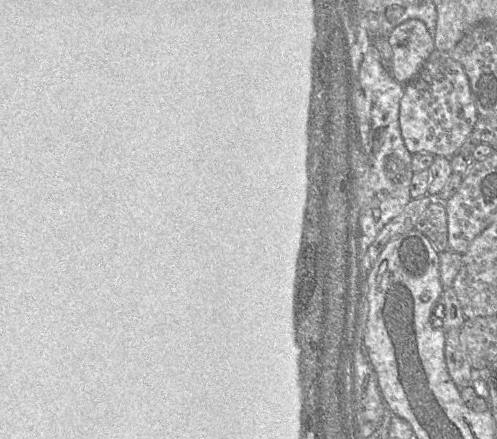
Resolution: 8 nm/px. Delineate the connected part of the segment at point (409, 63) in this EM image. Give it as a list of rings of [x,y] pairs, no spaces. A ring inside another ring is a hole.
[[[418,19],[398,25],[388,36],[388,41],[392,49],[390,72],[401,84],[410,82],[436,49],[433,37]]]

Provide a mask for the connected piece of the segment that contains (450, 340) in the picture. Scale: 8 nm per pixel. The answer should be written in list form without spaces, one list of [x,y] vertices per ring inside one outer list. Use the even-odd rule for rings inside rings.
[[[460,328],[446,332],[445,361],[448,373],[455,385],[462,389],[471,384],[472,365],[468,354],[460,342]]]

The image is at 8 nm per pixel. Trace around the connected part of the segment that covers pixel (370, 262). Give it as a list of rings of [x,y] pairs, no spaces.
[[[429,195],[412,198],[403,211],[380,230],[367,252],[364,254],[360,253],[361,296],[363,288],[369,287],[368,277],[370,271],[386,244],[394,237],[415,229],[419,217],[432,200],[434,198]]]

